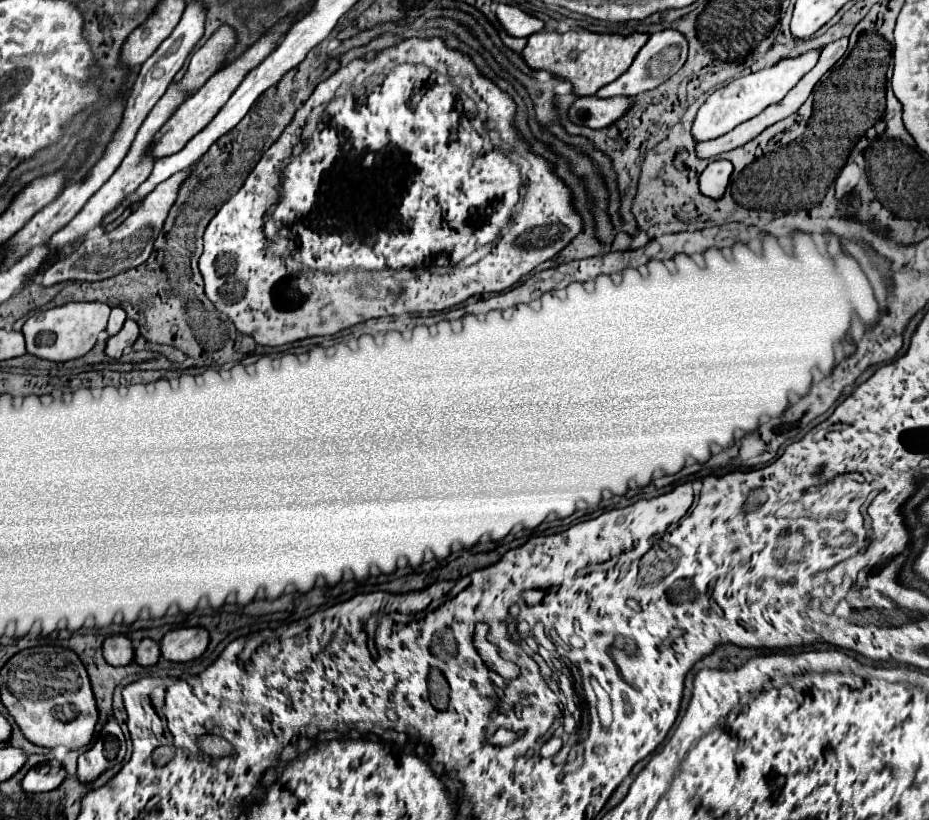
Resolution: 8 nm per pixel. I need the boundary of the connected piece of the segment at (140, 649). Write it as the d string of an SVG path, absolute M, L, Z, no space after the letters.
M143 639L135 647L135 663L143 665L143 667L155 665L159 661L159 657L161 657L161 649L159 649L159 643L153 639Z

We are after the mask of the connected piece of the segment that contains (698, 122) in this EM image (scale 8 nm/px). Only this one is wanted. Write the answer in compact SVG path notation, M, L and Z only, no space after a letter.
M813 49L801 57L795 57L795 59L781 59L779 63L775 63L773 67L765 67L757 73L749 73L749 75L743 75L735 81L731 81L729 85L717 89L697 111L695 115L695 121L693 121L693 127L691 127L691 137L695 137L695 143L701 143L701 141L709 141L709 139L715 139L715 137L721 137L725 133L729 133L731 129L735 129L739 123L747 121L747 119L753 119L755 115L759 115L763 109L767 109L771 103L777 103L781 101L787 91L807 73L811 71L811 67L817 63L817 57L819 57L819 49Z

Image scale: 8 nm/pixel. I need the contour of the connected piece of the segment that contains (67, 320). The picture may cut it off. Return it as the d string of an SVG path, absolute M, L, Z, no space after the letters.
M67 303L47 311L37 311L23 325L27 353L49 361L69 361L89 353L101 331L107 327L111 307L105 303Z

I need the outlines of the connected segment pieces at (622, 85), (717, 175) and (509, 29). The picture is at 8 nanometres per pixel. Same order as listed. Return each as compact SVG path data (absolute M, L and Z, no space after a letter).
M673 29L659 31L659 33L651 35L649 41L641 47L641 51L633 59L631 67L619 79L615 79L613 83L599 89L595 93L595 97L609 99L609 97L615 97L615 95L627 95L627 97L641 95L641 93L645 93L649 89L655 89L657 85L661 85L669 77L673 77L673 73L685 63L685 59L687 59L687 41L685 41L685 37L681 33L677 33L677 31L673 31Z
M711 161L699 177L699 189L705 197L719 199L725 195L733 165L729 161Z
M499 3L495 7L495 15L497 15L499 23L503 25L505 33L511 37L529 37L531 33L543 29L543 21L523 13L519 7Z

